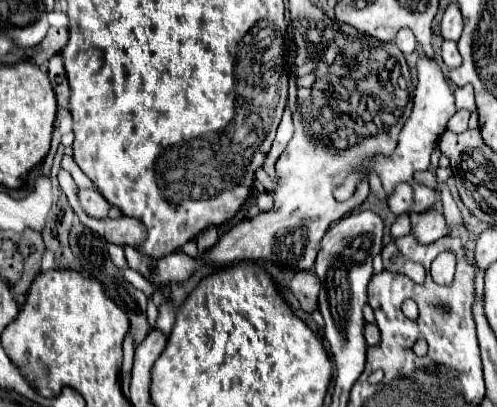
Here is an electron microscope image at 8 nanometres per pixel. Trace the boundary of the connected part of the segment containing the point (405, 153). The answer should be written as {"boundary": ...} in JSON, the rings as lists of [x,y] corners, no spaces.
{"boundary":[[[422,53],[420,61],[416,65],[416,75],[418,75],[418,85],[414,91],[414,105],[412,105],[412,113],[400,133],[398,147],[392,153],[392,157],[376,157],[372,161],[370,169],[380,175],[386,195],[390,195],[398,183],[404,183],[404,181],[410,183],[414,187],[414,199],[416,199],[414,211],[426,211],[436,203],[436,191],[416,183],[412,179],[412,175],[416,171],[424,171],[430,167],[430,153],[432,153],[438,137],[446,131],[448,119],[456,113],[456,103],[454,103],[454,93],[448,85],[448,79],[436,59],[430,59],[428,55]]]}

